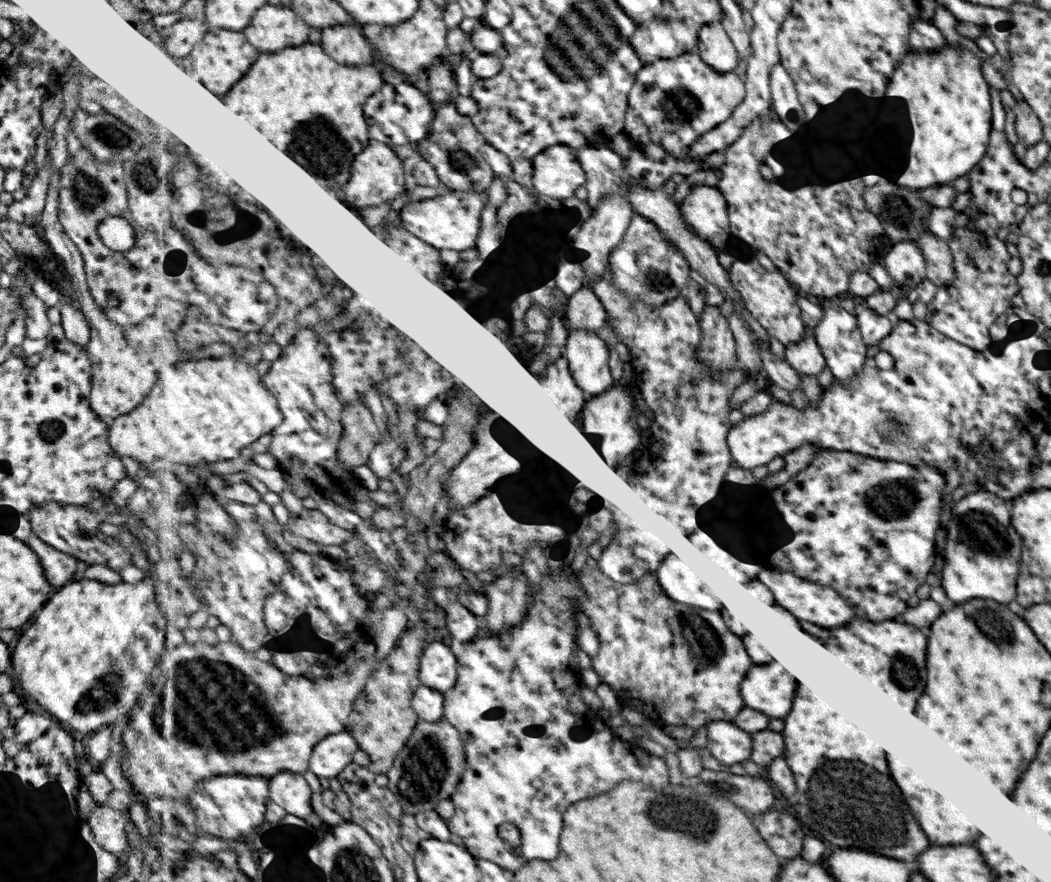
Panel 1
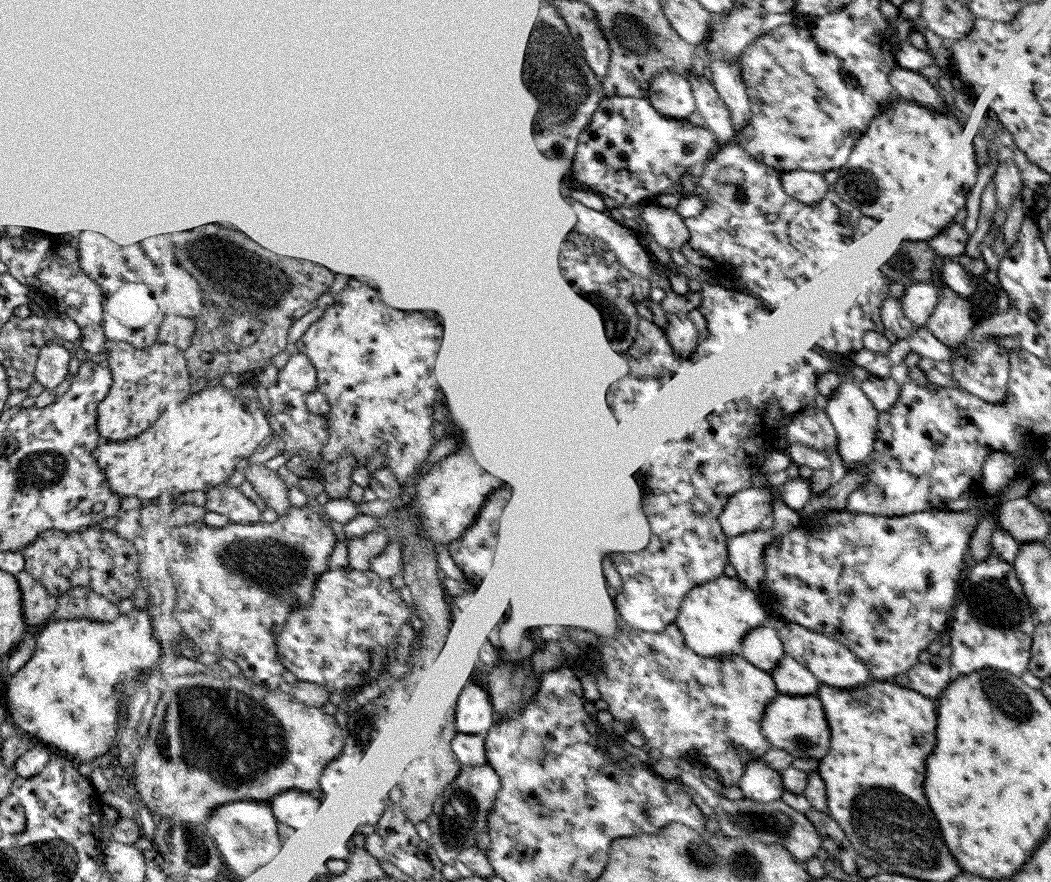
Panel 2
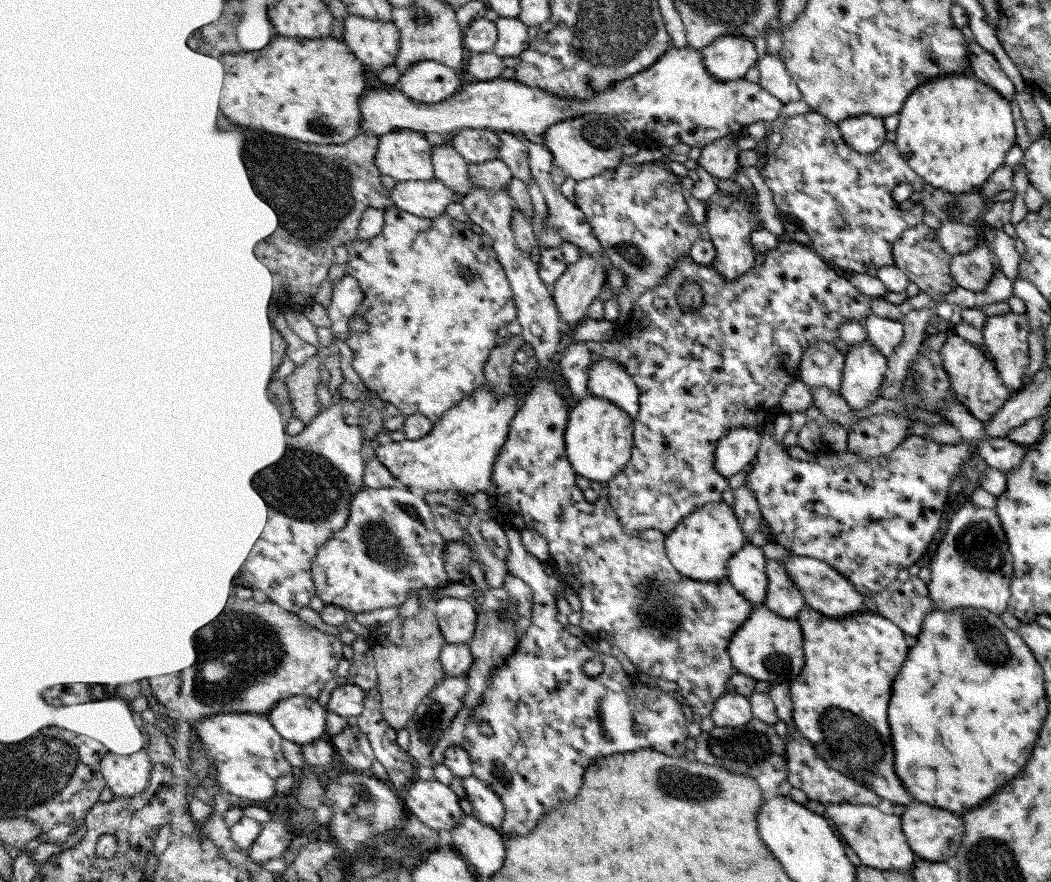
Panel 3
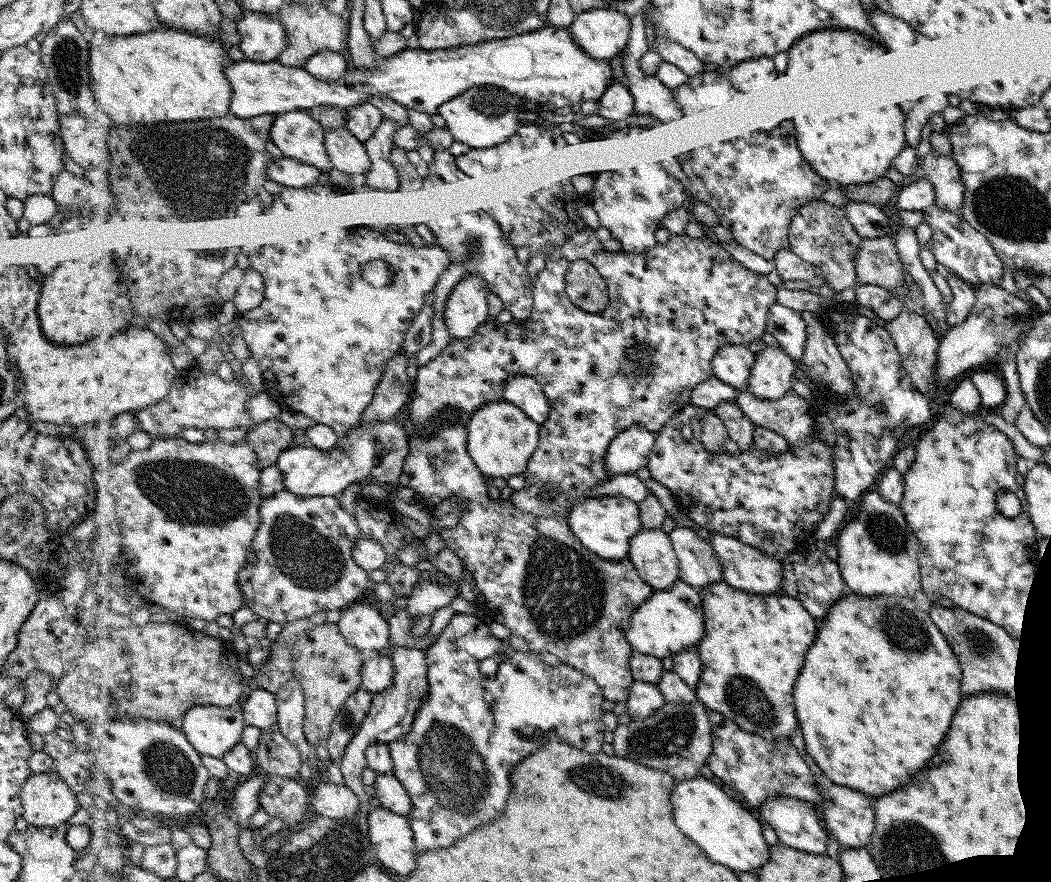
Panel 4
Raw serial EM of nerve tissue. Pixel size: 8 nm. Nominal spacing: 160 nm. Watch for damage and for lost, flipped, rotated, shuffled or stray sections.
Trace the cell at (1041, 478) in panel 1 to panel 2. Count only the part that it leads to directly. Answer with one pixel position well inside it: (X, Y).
(1019, 519)

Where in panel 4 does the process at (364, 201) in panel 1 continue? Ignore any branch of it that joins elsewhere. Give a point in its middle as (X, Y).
(298, 136)

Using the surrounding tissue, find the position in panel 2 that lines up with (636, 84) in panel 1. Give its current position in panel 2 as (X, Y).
(591, 125)

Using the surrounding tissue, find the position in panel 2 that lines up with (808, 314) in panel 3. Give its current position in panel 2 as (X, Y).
(798, 389)

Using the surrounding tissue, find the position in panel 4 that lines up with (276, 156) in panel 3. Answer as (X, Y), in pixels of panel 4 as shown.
(165, 137)

